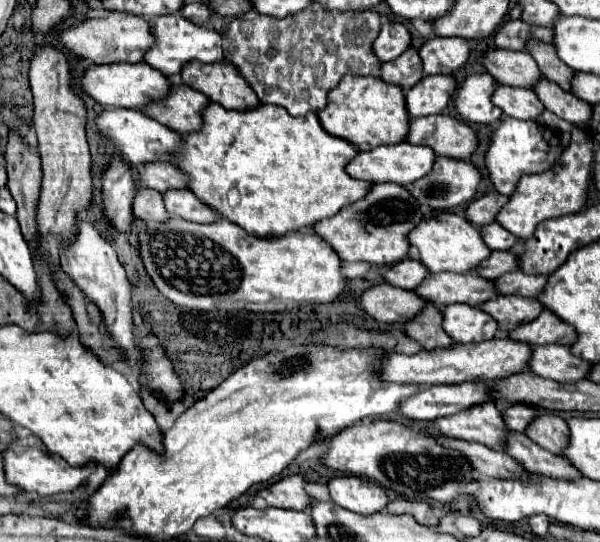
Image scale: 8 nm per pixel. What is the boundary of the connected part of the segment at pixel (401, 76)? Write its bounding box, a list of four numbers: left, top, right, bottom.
[380,48,424,90]

